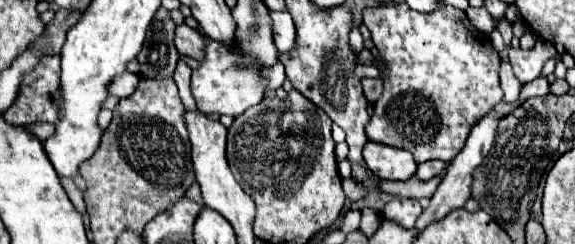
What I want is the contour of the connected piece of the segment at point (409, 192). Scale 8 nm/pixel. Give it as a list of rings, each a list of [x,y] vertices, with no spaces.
[[[412,176],[410,180],[404,180],[404,182],[392,182],[392,180],[382,180],[380,182],[380,188],[384,192],[390,192],[394,196],[400,196],[400,198],[430,198],[434,192],[436,192],[436,186],[440,184],[440,178],[432,178],[432,180],[418,180],[416,176]]]

